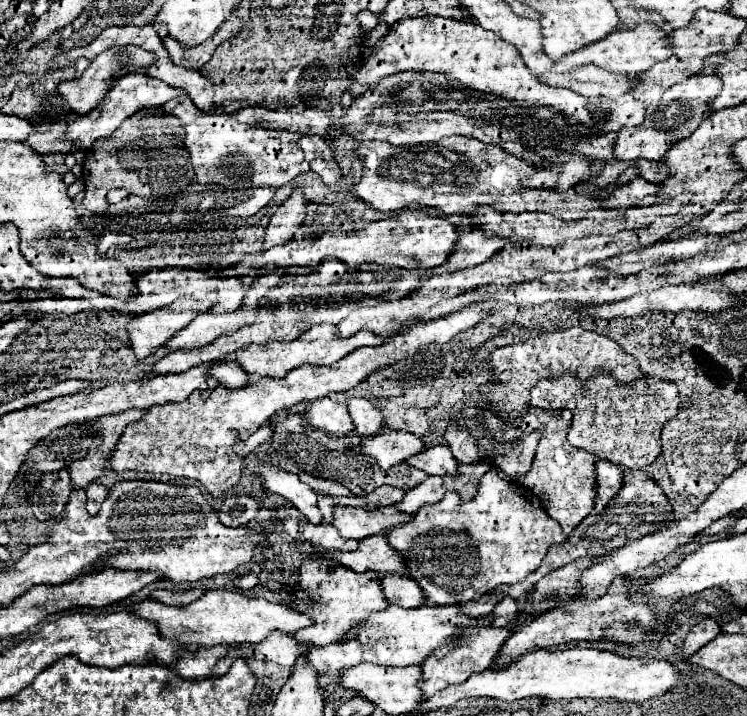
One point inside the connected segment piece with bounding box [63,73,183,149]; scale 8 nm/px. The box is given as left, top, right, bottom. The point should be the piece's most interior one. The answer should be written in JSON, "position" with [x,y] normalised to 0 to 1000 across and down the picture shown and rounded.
{"position":[181,127]}

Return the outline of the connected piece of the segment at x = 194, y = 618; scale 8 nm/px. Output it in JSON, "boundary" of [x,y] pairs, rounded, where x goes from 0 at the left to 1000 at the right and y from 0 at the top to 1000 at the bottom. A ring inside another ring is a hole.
{"boundary":[[[293,823],[293,825],[277,825],[269,837],[258,839],[248,848],[226,848],[213,839],[197,837],[181,842],[173,853],[178,859],[202,867],[210,873],[216,890],[234,892],[242,901],[261,901],[261,904],[285,904],[293,898],[349,898],[360,890],[363,881],[376,881],[384,887],[395,887],[400,878],[419,873],[419,865],[411,859],[403,859],[395,851],[387,851],[376,842],[360,842],[349,834],[331,834],[320,825]]]}

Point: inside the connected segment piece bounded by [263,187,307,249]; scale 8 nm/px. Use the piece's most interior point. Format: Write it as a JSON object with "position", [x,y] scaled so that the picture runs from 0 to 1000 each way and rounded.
{"position":[388,300]}

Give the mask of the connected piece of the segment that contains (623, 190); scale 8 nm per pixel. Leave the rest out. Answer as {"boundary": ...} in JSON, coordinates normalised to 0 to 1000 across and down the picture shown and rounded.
{"boundary":[[[847,250],[845,256],[829,261],[818,278],[810,278],[807,284],[807,292],[823,292],[823,295],[837,295],[847,286],[855,286],[861,275],[866,272],[880,272],[882,270],[882,258],[877,256],[866,256],[861,250]]]}

